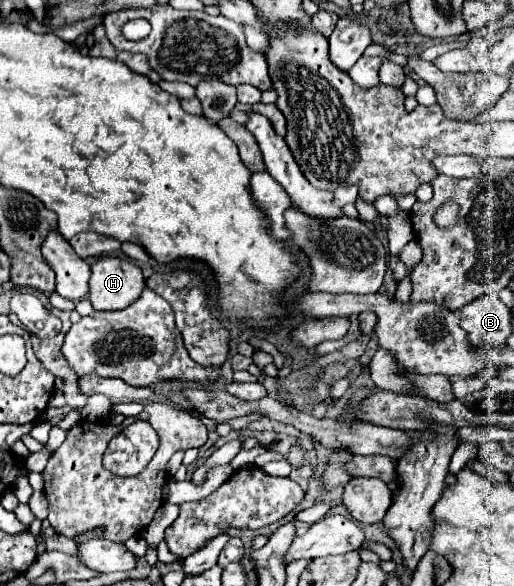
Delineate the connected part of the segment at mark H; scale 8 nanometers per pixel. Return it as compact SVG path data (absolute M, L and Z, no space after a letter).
M102 256L92 264L88 300L94 310L122 310L140 296L142 288L142 270L130 260Z

